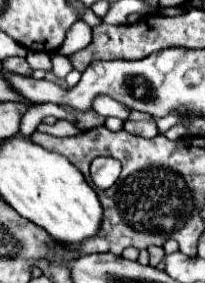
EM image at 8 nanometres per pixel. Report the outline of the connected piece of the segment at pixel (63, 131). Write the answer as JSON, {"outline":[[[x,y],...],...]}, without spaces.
{"outline":[[[57,120],[57,124],[53,124],[53,126],[39,124],[39,128],[37,128],[37,130],[39,130],[39,132],[53,134],[53,136],[73,136],[75,132],[79,134],[79,130],[77,130],[71,122],[67,122],[67,120]]]}

